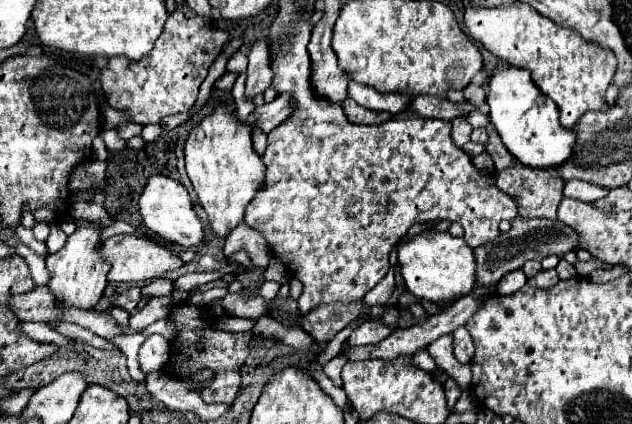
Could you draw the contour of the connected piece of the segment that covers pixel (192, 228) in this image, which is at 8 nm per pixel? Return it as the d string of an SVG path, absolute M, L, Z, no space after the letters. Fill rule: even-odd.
M162 174L150 176L142 194L140 194L138 206L140 206L140 216L142 216L144 226L150 232L158 234L166 242L172 242L172 244L178 244L178 246L184 246L184 248L192 248L204 236L202 224L196 216L196 212L192 210L192 200L190 200L186 188L180 182L176 182L168 176L162 176Z

